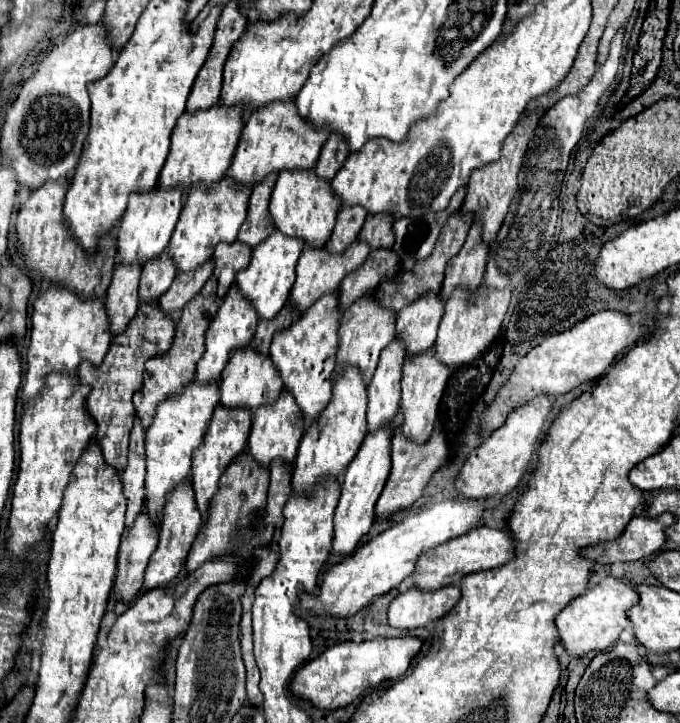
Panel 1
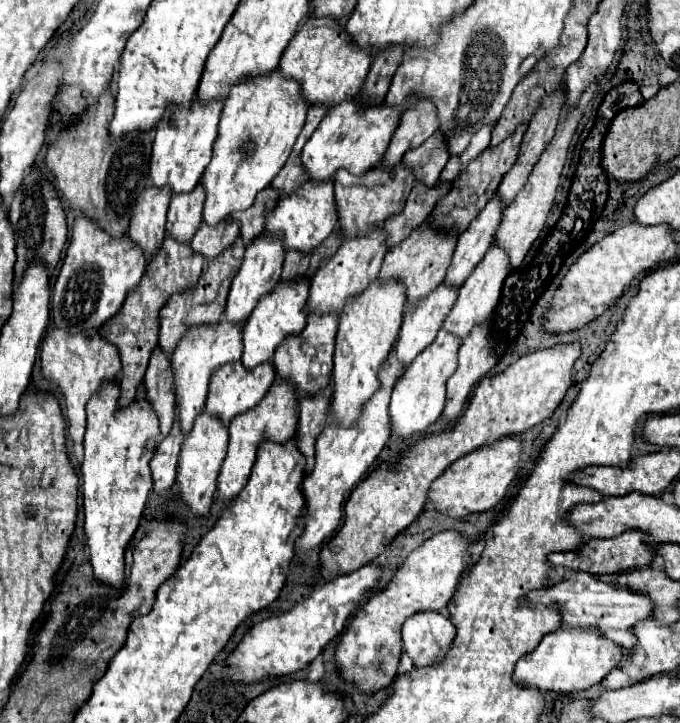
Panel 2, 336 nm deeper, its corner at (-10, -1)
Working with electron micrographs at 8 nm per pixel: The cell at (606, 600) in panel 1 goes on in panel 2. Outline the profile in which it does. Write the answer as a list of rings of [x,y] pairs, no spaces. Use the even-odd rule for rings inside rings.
[[[560,627],[554,633],[548,633],[540,645],[524,655],[514,669],[514,679],[520,685],[532,685],[542,691],[584,691],[598,685],[622,659],[622,649],[618,643],[604,639],[600,631],[592,629],[576,629],[576,627]]]

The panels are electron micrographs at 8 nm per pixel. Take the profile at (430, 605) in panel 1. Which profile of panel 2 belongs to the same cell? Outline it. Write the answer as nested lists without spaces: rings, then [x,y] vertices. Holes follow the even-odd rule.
[[[420,611],[406,619],[402,627],[404,649],[416,667],[424,667],[442,659],[456,631],[448,617],[438,611]]]

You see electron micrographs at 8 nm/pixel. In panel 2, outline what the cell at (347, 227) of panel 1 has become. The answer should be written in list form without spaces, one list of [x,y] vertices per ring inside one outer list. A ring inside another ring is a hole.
[[[420,101],[412,111],[404,111],[398,129],[380,161],[382,167],[394,167],[402,161],[402,155],[414,145],[424,143],[436,131],[436,107],[430,101]]]

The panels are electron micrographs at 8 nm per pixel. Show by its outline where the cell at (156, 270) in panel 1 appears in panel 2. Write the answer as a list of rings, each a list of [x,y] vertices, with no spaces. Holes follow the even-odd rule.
[[[198,185],[196,191],[188,195],[174,195],[168,209],[166,235],[176,239],[178,243],[190,243],[202,223],[202,207],[204,207],[202,185]]]

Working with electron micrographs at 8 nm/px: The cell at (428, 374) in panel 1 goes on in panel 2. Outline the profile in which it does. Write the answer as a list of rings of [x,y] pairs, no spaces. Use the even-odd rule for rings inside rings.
[[[490,247],[490,251],[484,255],[484,259],[478,263],[478,267],[472,271],[472,275],[460,287],[458,299],[456,299],[452,311],[448,313],[448,317],[444,319],[442,329],[456,335],[458,339],[466,339],[476,325],[482,325],[492,315],[494,307],[498,305],[502,283],[504,283],[506,275],[508,275],[508,257],[506,257],[506,253],[498,247]]]

